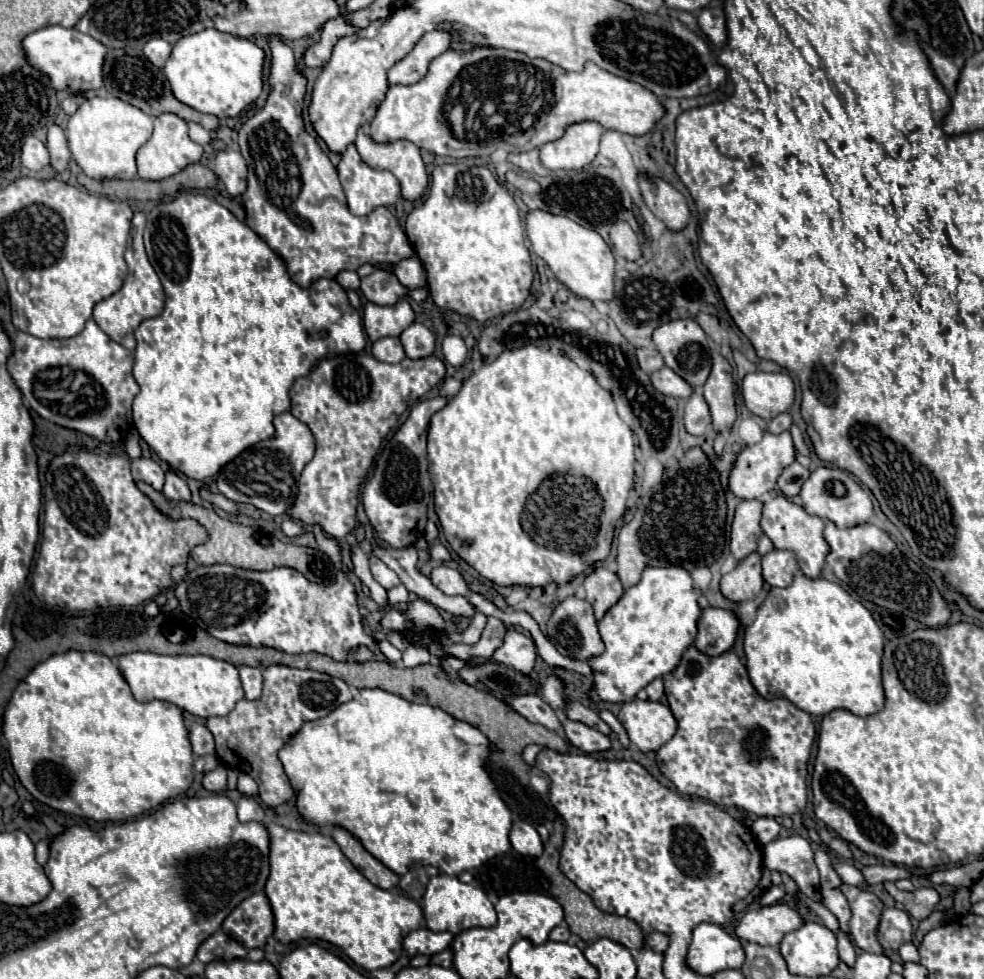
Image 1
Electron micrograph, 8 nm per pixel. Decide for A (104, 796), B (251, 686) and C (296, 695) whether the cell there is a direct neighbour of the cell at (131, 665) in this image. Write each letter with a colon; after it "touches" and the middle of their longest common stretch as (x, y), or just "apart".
A: touches (140, 700)
B: touches (241, 682)
C: touches (228, 712)

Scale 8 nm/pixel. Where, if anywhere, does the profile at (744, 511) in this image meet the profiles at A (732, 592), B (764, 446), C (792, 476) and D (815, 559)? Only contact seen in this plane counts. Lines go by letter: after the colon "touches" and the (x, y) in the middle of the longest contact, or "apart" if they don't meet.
A: touches (747, 555)
B: touches (750, 498)
C: apart
D: touches (760, 517)

